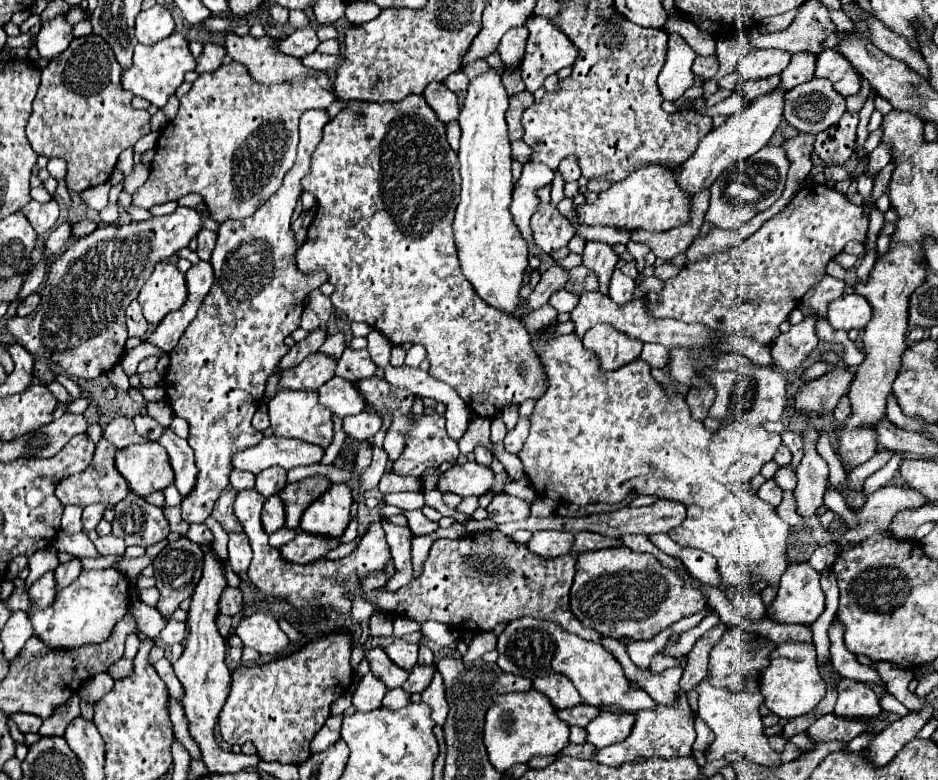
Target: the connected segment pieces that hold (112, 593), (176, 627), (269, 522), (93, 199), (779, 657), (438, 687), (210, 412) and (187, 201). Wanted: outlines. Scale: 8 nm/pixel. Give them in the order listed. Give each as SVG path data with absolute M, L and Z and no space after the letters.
M114 568L82 570L78 580L58 592L52 606L44 610L30 610L30 598L22 592L12 592L8 598L10 610L24 610L32 620L34 634L54 648L78 648L82 644L96 644L110 636L114 624L126 614L130 602L130 582Z
M168 622L166 628L160 632L160 640L164 644L176 644L176 642L184 642L184 636L186 636L186 624L184 622Z
M270 496L264 504L262 510L262 526L268 534L280 530L286 522L286 512L284 512L284 502L280 496Z
M104 182L104 184L100 184L100 186L94 186L94 188L88 188L88 190L84 190L80 196L82 196L82 200L90 206L90 208L94 208L94 210L102 210L102 208L106 208L108 206L108 190L112 188L112 184L110 182Z
M786 640L770 652L770 664L760 676L762 696L766 708L780 718L796 718L814 710L814 706L824 698L826 684L818 674L816 666L816 646L814 642L794 642Z
M438 670L434 672L430 686L422 692L422 702L430 704L432 720L442 726L446 722L446 716L448 716L448 702L446 702L446 686L444 686L444 680L442 680Z
M310 110L300 120L300 144L298 144L298 158L294 168L286 174L286 180L282 182L282 188L258 212L252 216L246 216L242 220L226 220L220 224L218 230L218 242L212 252L212 268L214 268L214 284L212 290L206 294L198 316L190 322L182 338L178 340L178 346L170 352L170 368L164 378L164 388L168 402L176 416L188 420L190 424L190 436L188 442L196 452L196 468L198 478L188 496L182 498L182 518L188 524L204 522L216 498L220 492L228 486L228 476L232 472L232 456L234 452L252 448L262 440L262 432L258 432L252 426L252 416L264 396L264 384L268 376L274 372L276 364L282 360L282 356L288 352L288 346L284 344L284 338L292 334L296 328L300 328L300 316L304 310L306 296L326 282L326 274L300 274L294 264L294 252L296 242L294 234L290 232L290 220L298 202L298 196L302 194L300 180L310 172L312 154L322 138L322 128L328 122L328 116L324 110Z
M188 194L182 197L179 203L186 207L198 208L200 212L204 212L204 214L206 214L207 206L204 199L199 194Z

